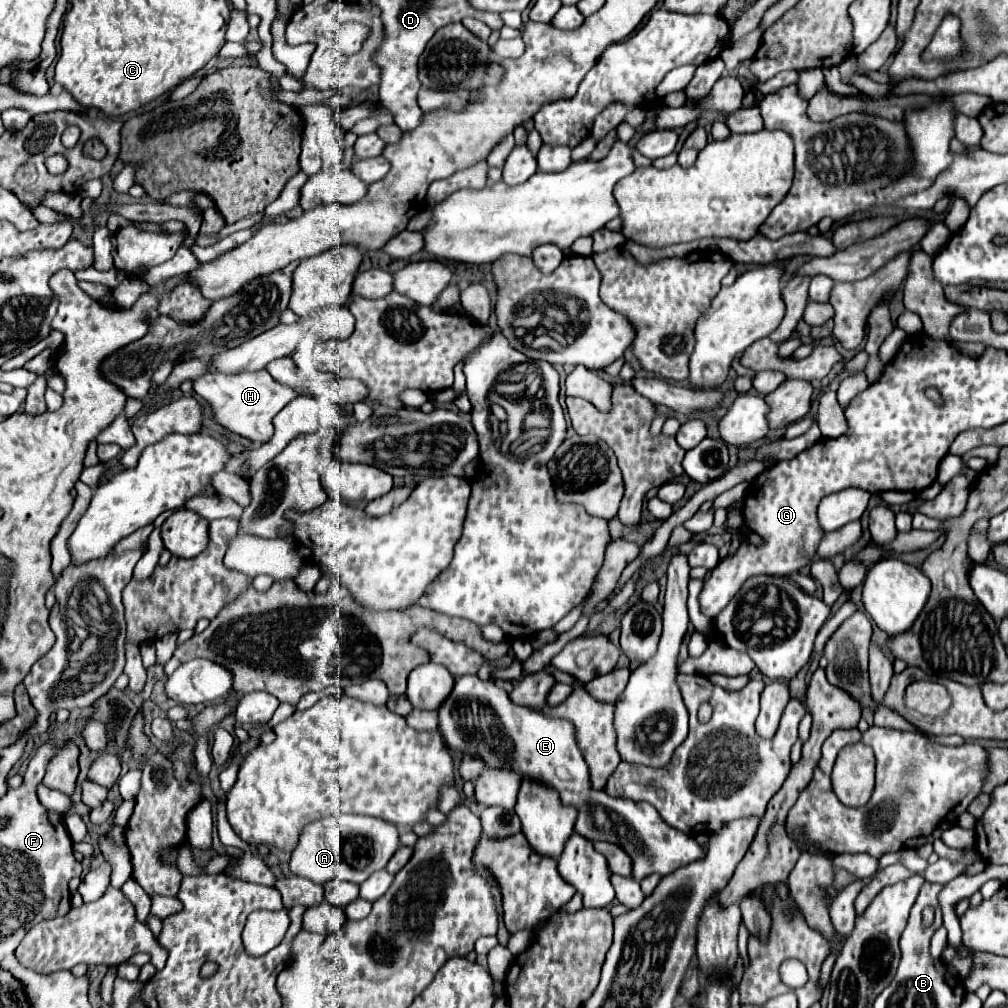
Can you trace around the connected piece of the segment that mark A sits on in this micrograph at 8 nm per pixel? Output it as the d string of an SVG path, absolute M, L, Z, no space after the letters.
M362 815L326 817L308 823L302 829L298 845L290 859L290 869L294 875L306 877L320 885L332 879L362 883L374 871L386 867L398 845L400 845L398 829L392 823L382 823L382 819L362 817Z

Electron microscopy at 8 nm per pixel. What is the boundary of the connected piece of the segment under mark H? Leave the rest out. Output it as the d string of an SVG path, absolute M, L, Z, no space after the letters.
M266 369L240 375L208 373L194 381L194 391L212 405L214 417L220 425L254 443L266 443L274 435L272 419L286 403L296 397L294 389L278 383Z

